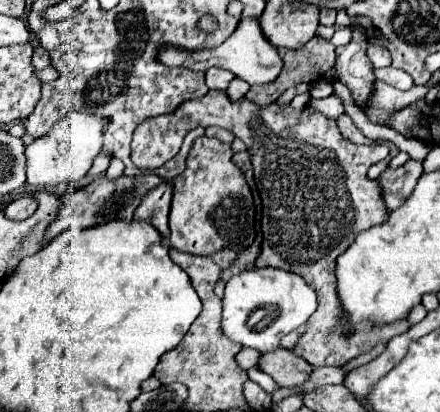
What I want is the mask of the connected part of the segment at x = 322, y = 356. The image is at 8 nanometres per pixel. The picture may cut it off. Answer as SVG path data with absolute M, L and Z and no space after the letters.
M209 90L205 96L181 104L173 114L163 114L149 118L145 120L145 122L141 122L141 124L135 128L135 132L133 132L133 140L131 140L131 160L133 160L133 164L135 164L137 168L147 168L147 170L155 170L155 168L163 166L167 160L171 160L171 158L179 152L185 134L191 132L191 130L197 128L197 126L203 126L203 128L207 128L207 126L219 126L219 128L225 128L225 130L233 132L235 138L239 138L239 140L243 140L243 142L247 144L247 152L251 154L251 164L253 164L253 170L255 170L255 184L257 184L257 190L259 190L259 196L261 196L261 204L263 204L263 214L261 214L263 244L261 244L261 254L259 254L257 260L255 260L255 266L257 266L257 268L263 268L263 266L281 266L281 268L285 268L285 270L293 270L295 274L301 274L301 276L307 280L307 284L315 286L315 290L317 290L319 306L317 306L315 314L309 318L309 328L307 328L307 332L299 338L299 342L297 342L297 346L295 346L295 350L293 350L297 356L305 358L313 368L319 368L319 366L343 366L343 364L349 362L351 358L355 358L355 356L365 354L367 350L371 350L375 344L379 344L379 342L387 344L393 336L399 336L399 334L403 334L403 332L407 332L407 330L411 328L411 324L403 318L401 322L393 322L393 324L385 324L385 326L369 326L369 322L361 322L361 326L353 326L353 330L349 330L349 334L345 334L345 332L341 330L341 326L345 324L345 322L341 322L341 318L343 318L343 310L341 310L341 302L339 302L339 298L337 298L337 276L335 276L335 260L337 260L337 256L343 254L343 252L349 248L349 244L355 240L355 236L357 236L359 232L369 230L371 226L377 226L377 224L381 224L381 222L387 218L387 212L389 212L389 210L383 206L381 190L379 190L377 182L373 182L373 180L367 178L367 172L371 167L371 164L384 160L389 155L389 147L381 147L378 144L357 145L343 140L343 136L341 135L341 132L339 132L339 128L337 128L337 122L331 120L331 118L325 118L321 112L313 110L311 106L305 106L303 110L293 110L291 104L287 104L287 106L279 106L277 102L271 102L269 106L261 108L261 106L257 106L255 102L247 100L247 98L243 98L243 100L239 100L239 102L233 102L233 100L229 100L229 96L227 96L225 90Z

